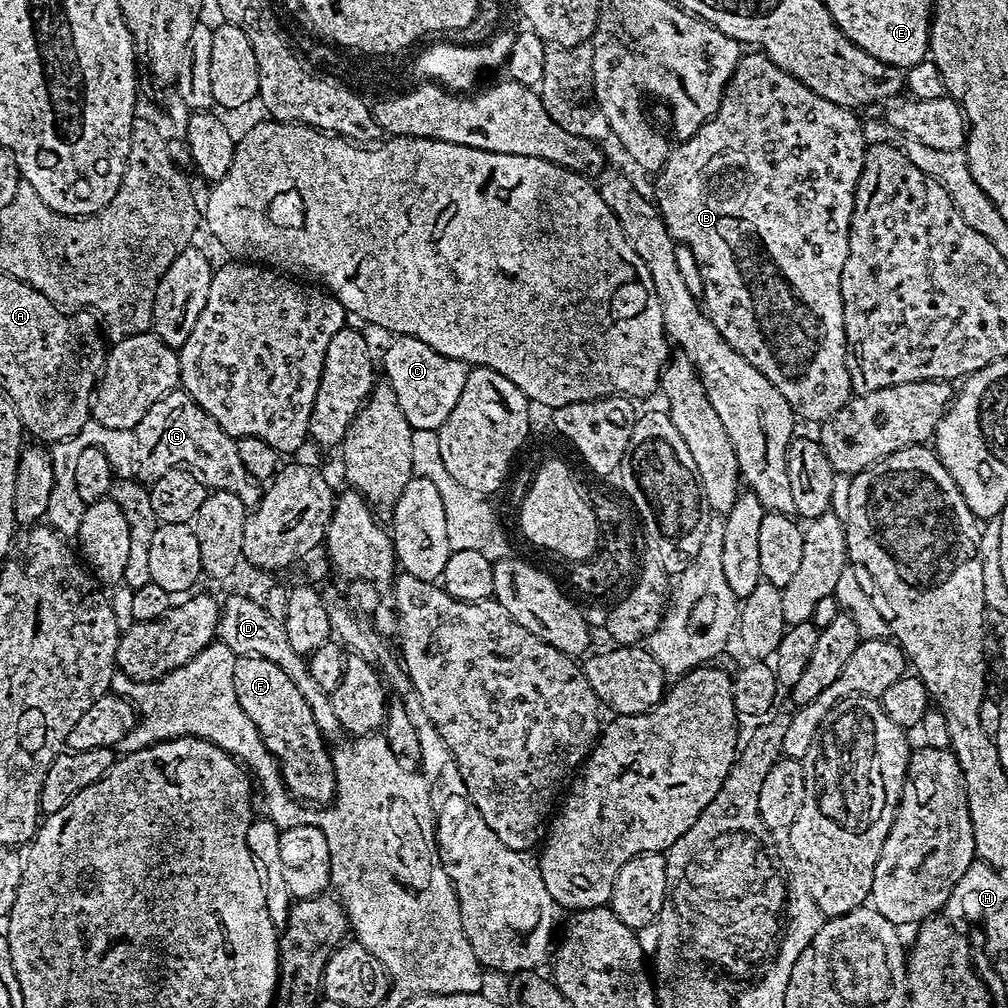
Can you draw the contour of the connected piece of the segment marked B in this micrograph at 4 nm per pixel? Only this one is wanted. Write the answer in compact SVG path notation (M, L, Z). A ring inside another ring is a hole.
M752 50L741 55L736 63L732 79L728 81L720 109L712 119L702 125L691 138L680 144L668 156L667 162L659 172L655 173L656 196L654 203L659 208L662 218L668 227L668 233L677 244L690 246L694 250L694 258L698 258L698 270L702 270L704 295L702 307L708 313L714 326L718 326L718 334L754 366L766 378L770 378L770 386L786 398L793 412L801 421L829 420L838 410L847 406L854 393L852 391L852 372L848 368L848 339L844 329L844 303L842 302L842 266L846 266L846 258L850 250L850 226L856 202L856 187L864 169L864 128L855 111L843 108L834 102L826 102L810 86L798 82L786 70L782 70L769 56L759 50Z

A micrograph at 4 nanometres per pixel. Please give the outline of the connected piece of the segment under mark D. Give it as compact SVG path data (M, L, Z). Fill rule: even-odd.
M232 594L223 601L221 621L218 629L221 641L224 641L233 652L241 656L264 656L268 661L274 661L280 666L296 686L296 692L302 694L308 709L314 714L313 727L328 736L338 732L340 720L333 713L332 695L318 683L311 673L309 661L291 645L283 620L270 614L267 605L242 594Z

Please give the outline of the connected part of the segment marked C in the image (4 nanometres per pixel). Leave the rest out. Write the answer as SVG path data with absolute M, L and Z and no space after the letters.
M397 335L384 352L384 368L388 371L387 383L398 394L398 406L402 406L402 414L413 429L430 430L434 422L443 422L454 410L462 383L461 361L438 354L418 338Z

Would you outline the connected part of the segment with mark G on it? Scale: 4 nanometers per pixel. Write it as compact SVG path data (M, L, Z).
M182 388L173 389L146 412L135 428L137 436L137 477L144 482L157 480L171 468L187 466L213 491L238 494L246 509L255 508L263 489L246 470L238 455L237 439L226 434L212 416L198 406Z

